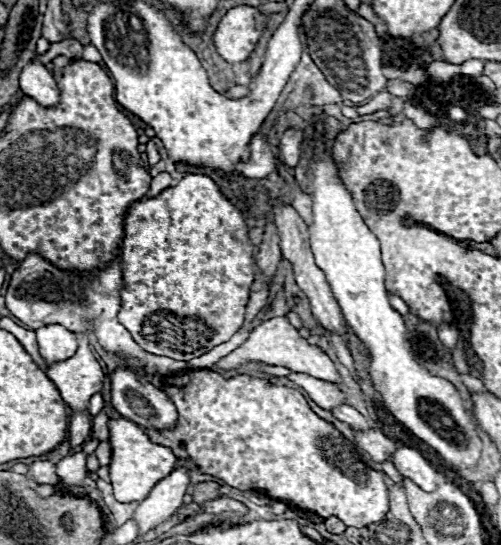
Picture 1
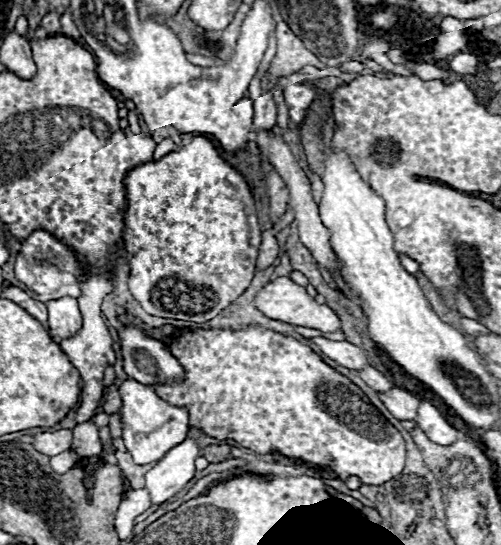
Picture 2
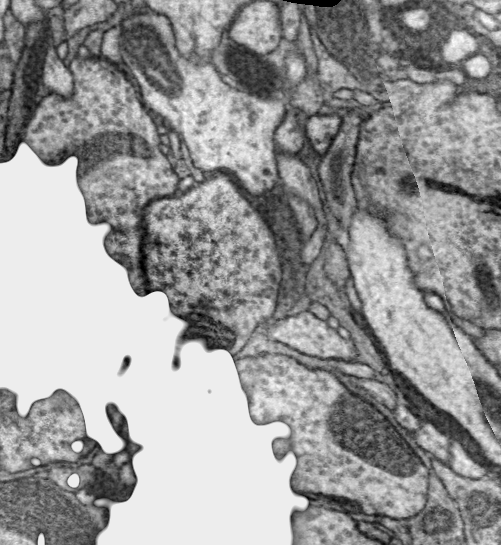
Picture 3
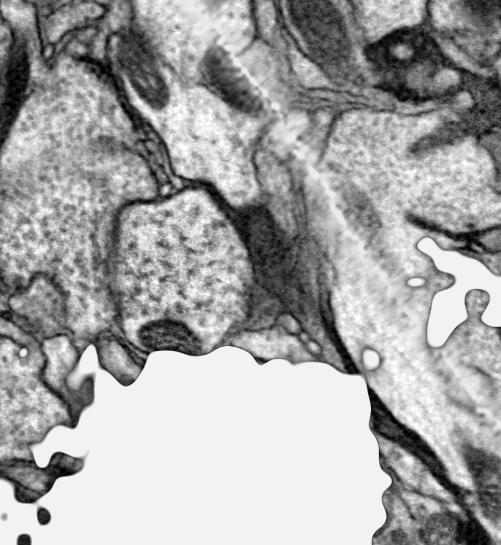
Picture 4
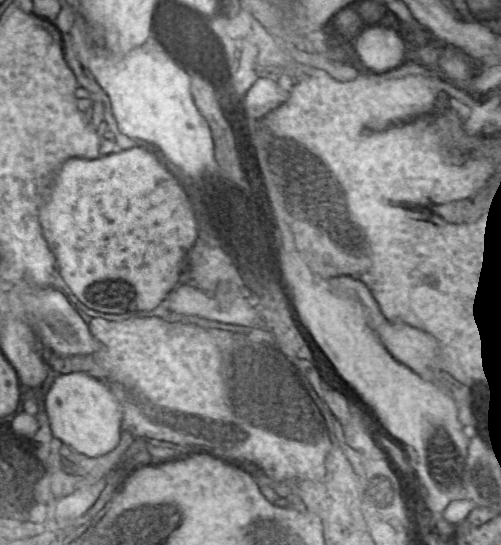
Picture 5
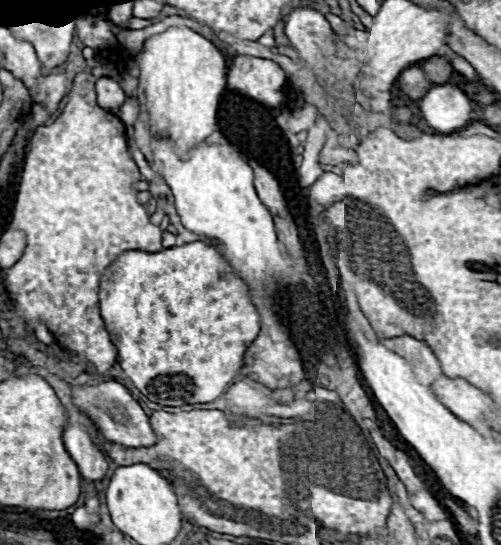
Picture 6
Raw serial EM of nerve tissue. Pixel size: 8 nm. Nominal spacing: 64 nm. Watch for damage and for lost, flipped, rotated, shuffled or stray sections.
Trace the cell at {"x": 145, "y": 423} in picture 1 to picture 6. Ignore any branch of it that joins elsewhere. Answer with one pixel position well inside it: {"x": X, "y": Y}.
{"x": 120, "y": 419}

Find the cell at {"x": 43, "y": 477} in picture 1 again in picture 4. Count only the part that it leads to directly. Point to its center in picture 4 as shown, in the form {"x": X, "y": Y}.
{"x": 29, "y": 477}

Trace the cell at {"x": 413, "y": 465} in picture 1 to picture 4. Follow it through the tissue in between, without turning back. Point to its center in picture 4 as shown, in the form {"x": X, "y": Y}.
{"x": 432, "y": 486}

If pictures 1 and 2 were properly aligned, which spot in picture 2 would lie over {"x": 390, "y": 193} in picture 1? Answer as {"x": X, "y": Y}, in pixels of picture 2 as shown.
{"x": 394, "y": 148}

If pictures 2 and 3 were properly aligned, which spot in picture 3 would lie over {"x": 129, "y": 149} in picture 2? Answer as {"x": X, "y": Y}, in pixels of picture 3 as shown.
{"x": 152, "y": 185}

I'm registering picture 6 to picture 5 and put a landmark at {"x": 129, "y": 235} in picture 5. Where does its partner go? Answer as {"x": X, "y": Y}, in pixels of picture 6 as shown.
{"x": 191, "y": 328}

